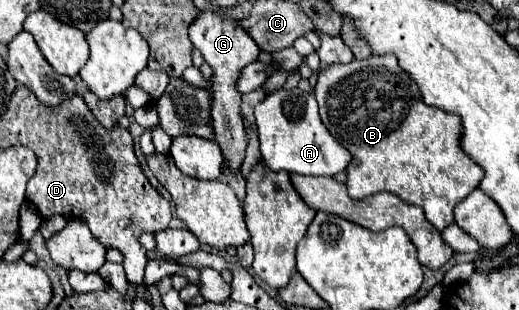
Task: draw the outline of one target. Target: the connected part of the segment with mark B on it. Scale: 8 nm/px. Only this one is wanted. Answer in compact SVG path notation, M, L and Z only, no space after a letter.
M393 54L371 56L367 60L353 60L351 64L333 64L319 72L315 86L315 98L319 102L319 114L329 132L353 152L351 166L347 168L347 190L349 196L359 200L377 192L391 192L409 204L417 204L425 210L427 220L443 232L453 224L453 208L467 194L471 194L481 178L483 168L467 158L461 148L463 124L457 114L427 106L415 80L399 68Z

